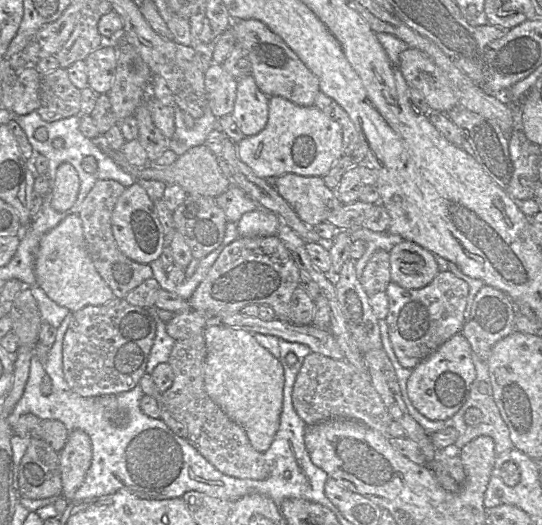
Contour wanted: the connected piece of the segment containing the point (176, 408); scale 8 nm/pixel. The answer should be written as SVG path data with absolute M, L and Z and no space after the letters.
M204 333L175 342L168 361L174 373L174 381L162 393L166 408L187 428L186 440L217 470L240 479L268 478L270 468L263 453L252 447L243 427L231 420L207 394L204 385L205 362Z

